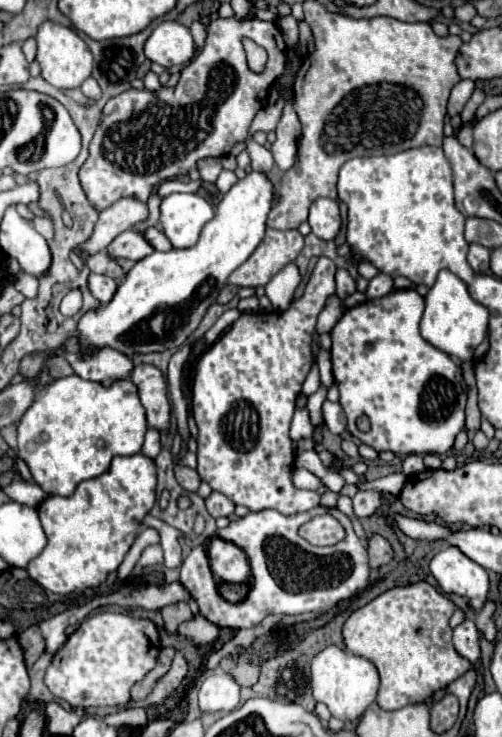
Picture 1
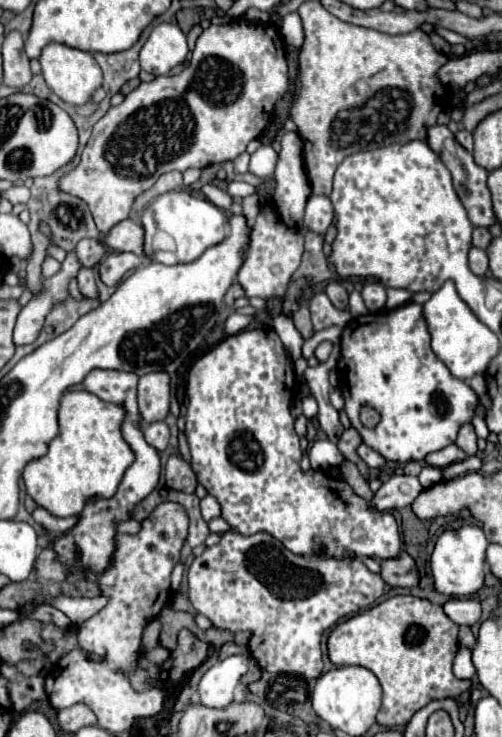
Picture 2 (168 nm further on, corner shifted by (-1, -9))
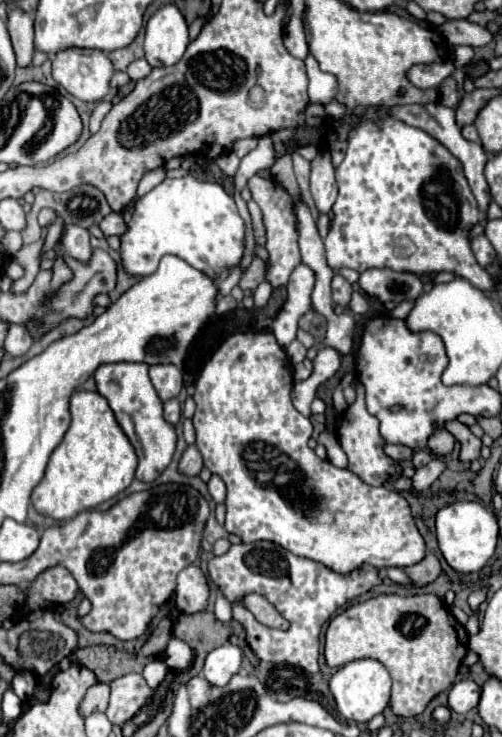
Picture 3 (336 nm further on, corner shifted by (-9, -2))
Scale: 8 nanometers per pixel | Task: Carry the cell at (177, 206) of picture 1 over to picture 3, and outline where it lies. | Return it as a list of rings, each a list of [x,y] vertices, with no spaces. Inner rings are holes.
[[[188,172],[186,176],[167,176],[165,180],[155,186],[145,196],[137,198],[133,216],[127,224],[127,230],[121,234],[121,262],[123,270],[131,276],[149,276],[153,270],[157,270],[161,256],[175,254],[183,258],[189,266],[197,268],[201,274],[217,282],[221,276],[225,276],[231,268],[237,268],[245,252],[245,220],[239,216],[237,206],[233,202],[233,196],[219,184],[219,182],[203,182],[193,178]]]

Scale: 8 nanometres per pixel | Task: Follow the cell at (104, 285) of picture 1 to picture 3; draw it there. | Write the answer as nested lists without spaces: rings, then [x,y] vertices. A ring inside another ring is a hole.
[[[65,224],[63,236],[61,236],[63,252],[73,256],[79,262],[87,262],[91,258],[91,244],[89,244],[89,232],[77,224]]]

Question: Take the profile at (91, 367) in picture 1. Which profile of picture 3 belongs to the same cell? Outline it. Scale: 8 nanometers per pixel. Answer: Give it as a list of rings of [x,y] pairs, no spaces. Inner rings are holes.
[[[115,362],[115,364],[101,364],[95,370],[97,392],[109,402],[121,430],[137,450],[139,466],[135,476],[143,482],[151,482],[159,476],[161,468],[167,468],[177,444],[177,432],[171,422],[163,416],[163,402],[157,396],[149,374],[149,366],[145,362]]]

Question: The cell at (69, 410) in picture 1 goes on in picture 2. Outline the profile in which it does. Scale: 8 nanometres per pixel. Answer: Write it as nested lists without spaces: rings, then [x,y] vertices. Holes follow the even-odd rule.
[[[67,391],[59,407],[59,435],[43,457],[31,459],[23,469],[23,481],[33,501],[55,517],[79,515],[87,499],[111,497],[121,483],[135,453],[121,435],[123,405],[105,403],[89,391]]]

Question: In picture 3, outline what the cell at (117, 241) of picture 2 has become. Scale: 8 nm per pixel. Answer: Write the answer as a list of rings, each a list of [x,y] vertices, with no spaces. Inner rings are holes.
[[[111,212],[109,216],[105,216],[103,220],[101,220],[101,224],[99,224],[99,228],[103,230],[103,234],[109,238],[109,236],[121,236],[123,234],[123,230],[127,228],[125,226],[125,222],[123,222],[123,218],[121,218],[121,214],[117,214],[117,212]]]

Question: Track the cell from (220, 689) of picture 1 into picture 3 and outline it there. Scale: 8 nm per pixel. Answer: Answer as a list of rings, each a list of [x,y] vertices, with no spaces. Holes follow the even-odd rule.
[[[223,644],[207,654],[205,666],[203,666],[203,676],[213,684],[213,686],[225,686],[229,678],[239,672],[243,660],[243,652],[239,646],[233,644]]]

